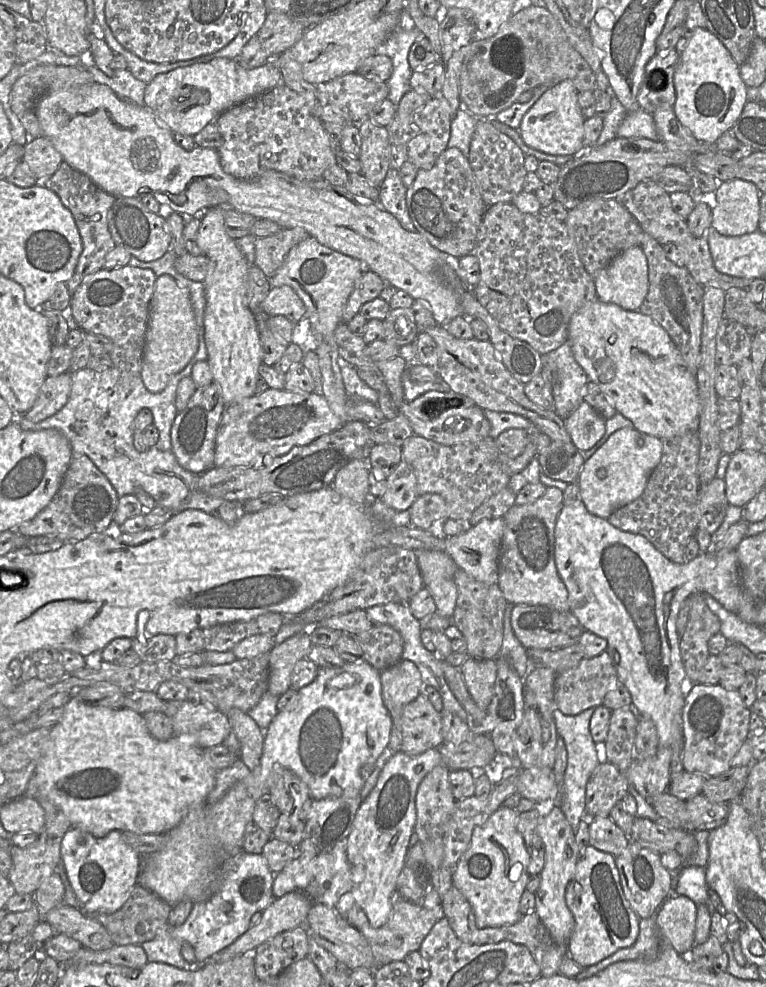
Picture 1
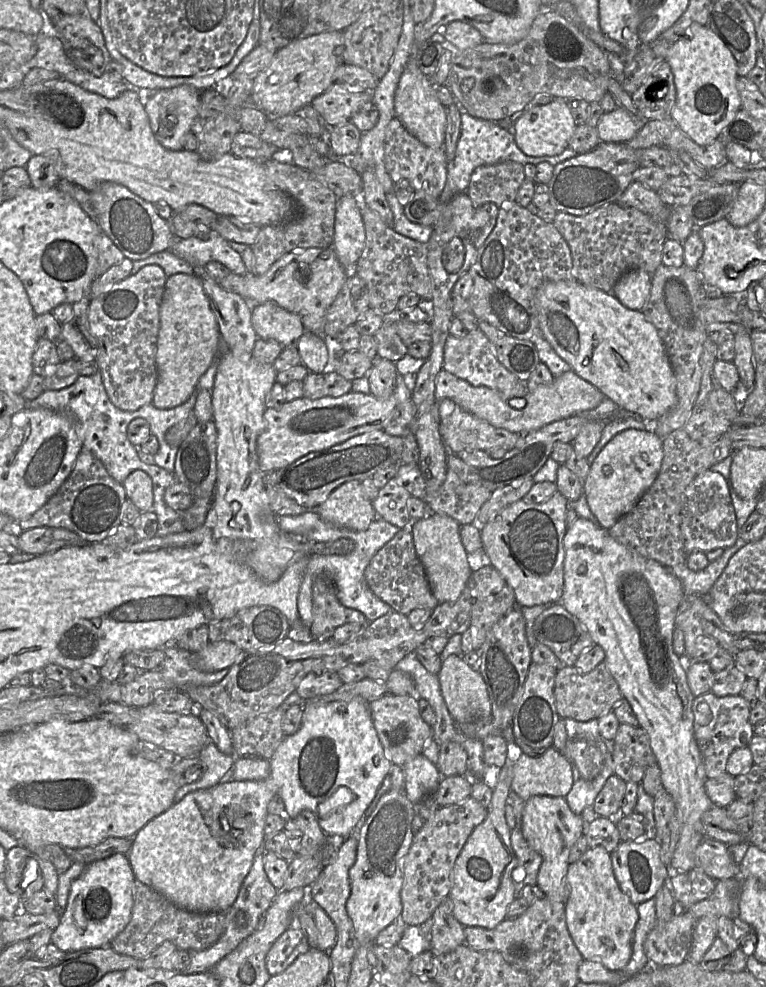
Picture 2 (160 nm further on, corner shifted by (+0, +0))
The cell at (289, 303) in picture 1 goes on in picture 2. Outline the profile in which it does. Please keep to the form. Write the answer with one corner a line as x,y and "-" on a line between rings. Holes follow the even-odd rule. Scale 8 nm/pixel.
275,302
251,305
251,323
259,338
276,340
283,348
296,347
305,333
300,316

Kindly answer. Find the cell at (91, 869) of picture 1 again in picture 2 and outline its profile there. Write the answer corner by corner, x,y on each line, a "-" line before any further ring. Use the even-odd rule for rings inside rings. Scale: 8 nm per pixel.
116,853
88,864
84,872
71,885
68,905
61,915
59,926
52,933
51,943
66,953
109,946
131,919
135,879
130,861
123,853

